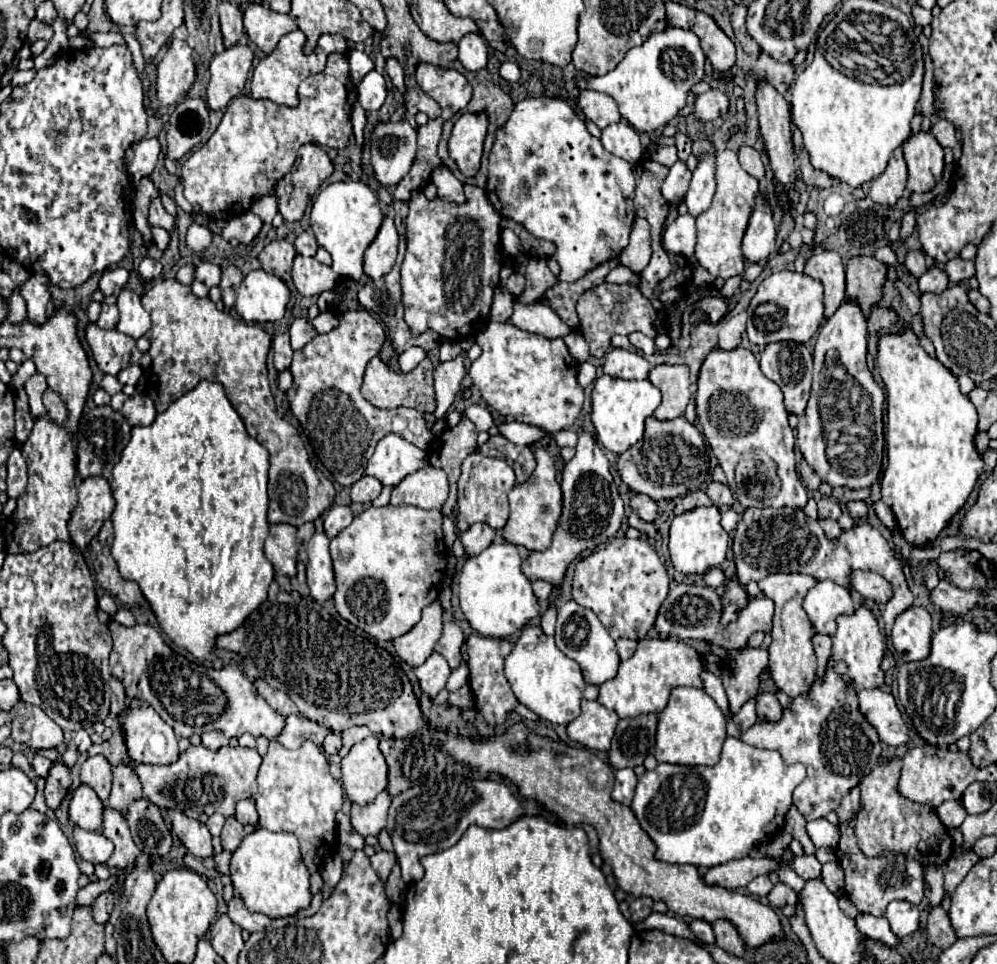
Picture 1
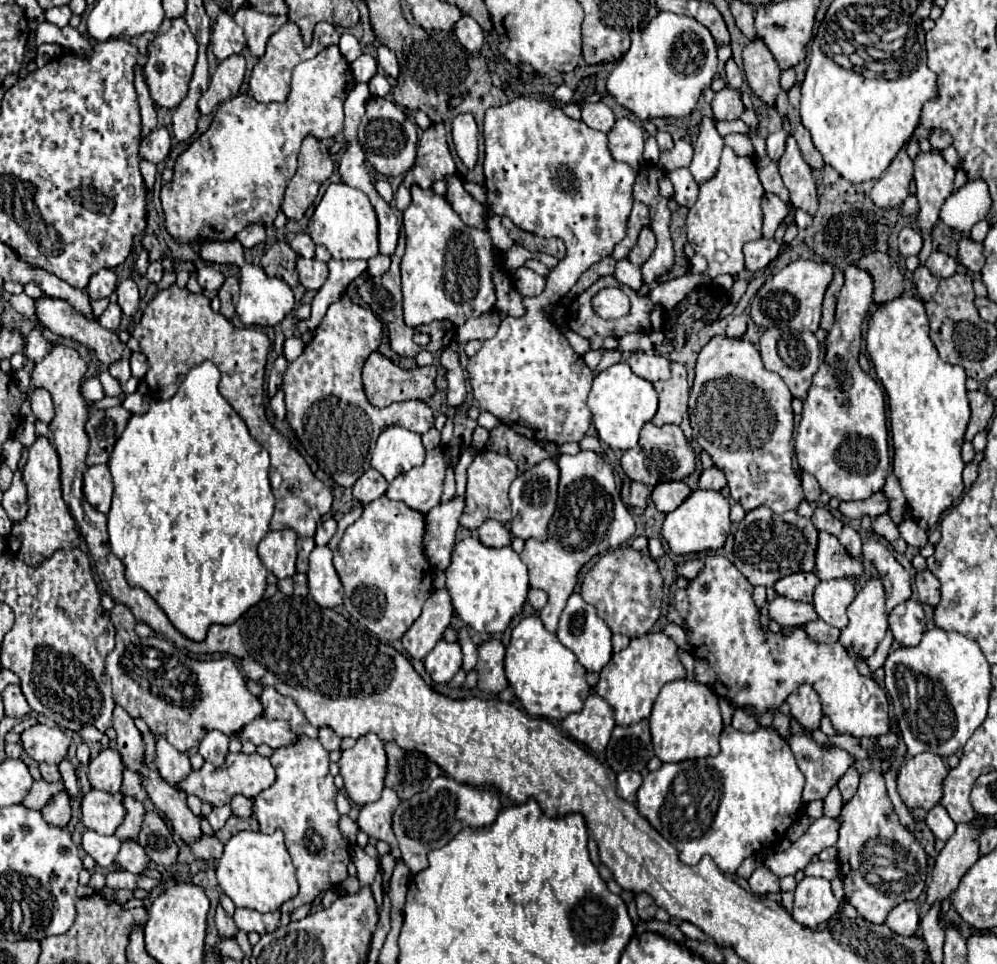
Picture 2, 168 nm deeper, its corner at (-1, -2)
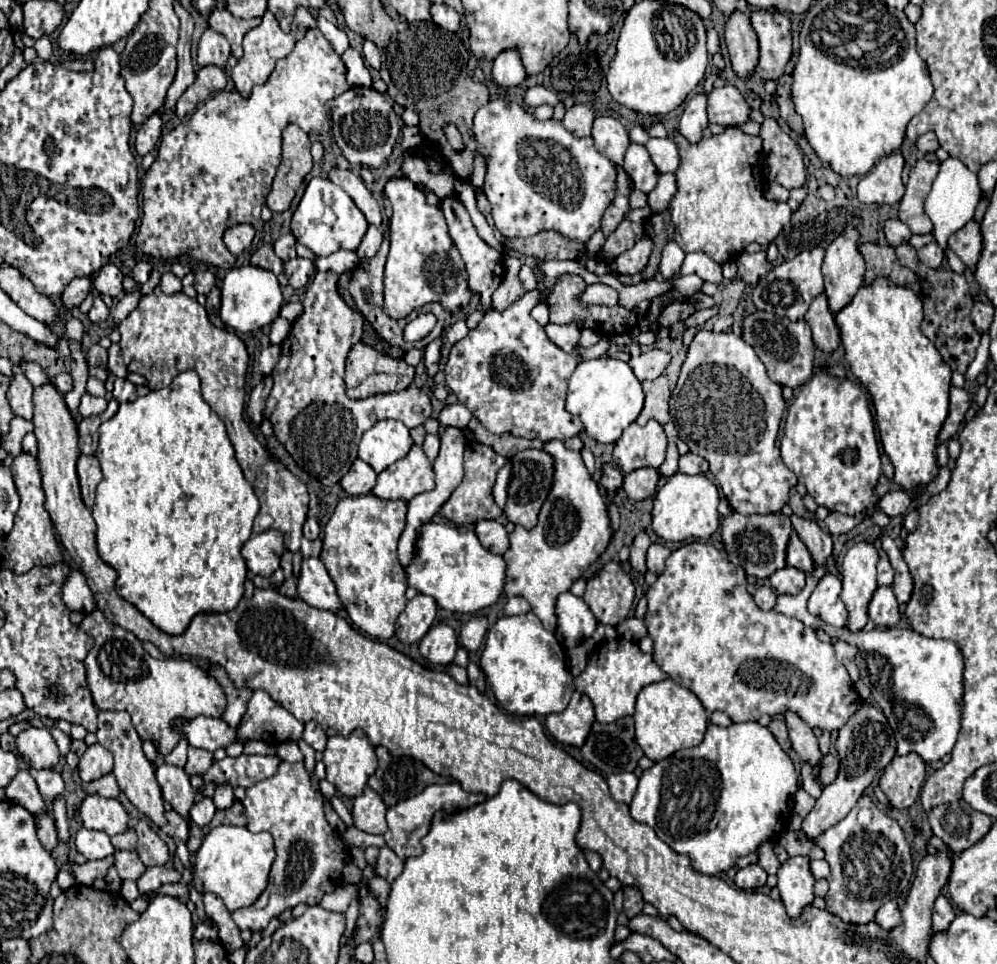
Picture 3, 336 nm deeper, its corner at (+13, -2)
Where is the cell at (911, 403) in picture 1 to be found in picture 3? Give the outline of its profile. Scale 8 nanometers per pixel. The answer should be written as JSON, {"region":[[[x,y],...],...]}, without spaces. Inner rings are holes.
{"region":[[[875,279],[871,285],[861,285],[857,295],[841,311],[835,313],[835,323],[841,331],[841,341],[845,347],[845,359],[849,361],[853,375],[871,393],[877,427],[881,433],[881,445],[895,467],[893,481],[903,489],[913,489],[919,483],[929,483],[937,475],[937,433],[949,411],[951,369],[941,359],[941,353],[935,349],[933,341],[921,333],[921,319],[923,303],[919,295],[909,287],[889,283],[889,279]]]}

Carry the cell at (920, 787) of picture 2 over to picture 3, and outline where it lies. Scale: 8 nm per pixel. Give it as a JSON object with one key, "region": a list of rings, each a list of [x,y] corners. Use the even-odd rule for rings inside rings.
{"region":[[[909,753],[905,757],[895,757],[883,769],[879,787],[893,807],[907,809],[919,797],[925,775],[925,761],[917,753]]]}

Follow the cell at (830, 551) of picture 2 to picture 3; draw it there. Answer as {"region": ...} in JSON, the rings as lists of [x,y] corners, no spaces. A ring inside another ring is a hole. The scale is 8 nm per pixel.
{"region":[[[793,533],[789,537],[789,547],[787,547],[787,557],[785,557],[787,565],[795,567],[795,569],[801,569],[805,573],[811,573],[813,569],[813,559],[807,551],[807,547],[801,543],[801,539],[797,537],[797,533]]]}

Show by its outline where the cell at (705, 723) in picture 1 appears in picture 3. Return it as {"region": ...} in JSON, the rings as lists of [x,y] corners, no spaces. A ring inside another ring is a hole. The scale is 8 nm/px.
{"region":[[[671,679],[651,683],[641,689],[641,693],[637,695],[633,719],[635,739],[643,753],[653,761],[661,761],[679,749],[699,745],[707,729],[707,711],[701,701],[689,689],[673,683]]]}

